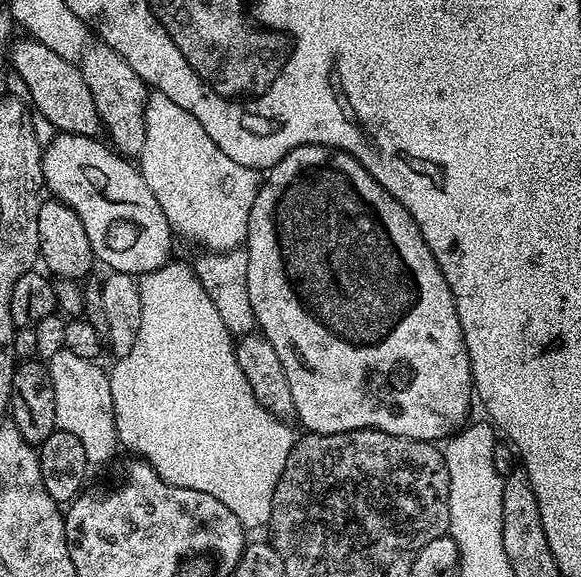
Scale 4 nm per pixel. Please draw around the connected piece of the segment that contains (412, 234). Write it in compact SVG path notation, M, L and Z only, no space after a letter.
M306 143L289 153L285 153L285 157L281 157L281 161L277 161L277 165L270 168L266 172L265 178L260 182L259 192L253 201L253 209L249 213L249 229L247 230L245 250L249 257L249 273L247 274L249 302L253 304L253 313L255 314L258 330L267 338L269 345L273 345L273 349L277 349L277 357L281 357L281 366L285 369L285 377L289 377L289 389L293 392L295 415L297 419L300 419L307 426L304 428L308 432L345 433L346 431L363 431L366 427L374 427L376 431L384 431L390 435L400 435L406 439L443 441L454 435L456 431L463 430L469 419L467 414L471 411L471 403L473 407L473 384L471 381L471 362L469 361L469 353L467 352L465 337L461 329L461 321L457 317L453 293L449 289L449 285L445 281L445 277L441 273L441 269L437 265L429 245L425 245L425 237L421 237L421 229L417 229L417 221L413 221L413 217L409 217L405 205L401 205L401 201L394 199L352 155L344 151L338 151L335 147L322 147L320 143Z

